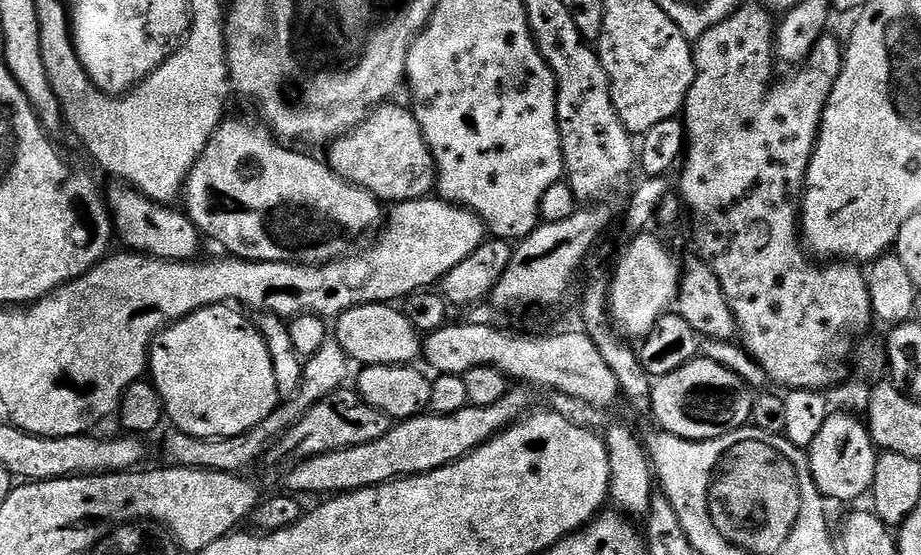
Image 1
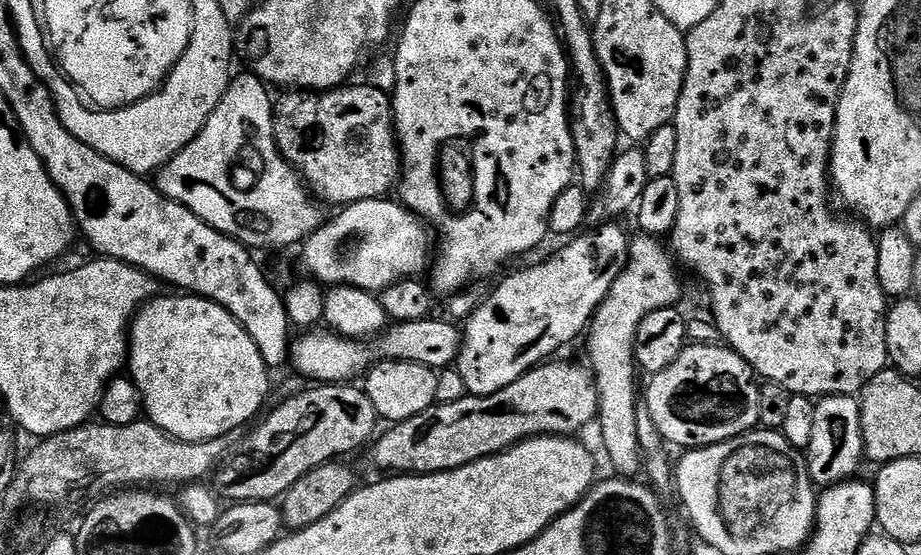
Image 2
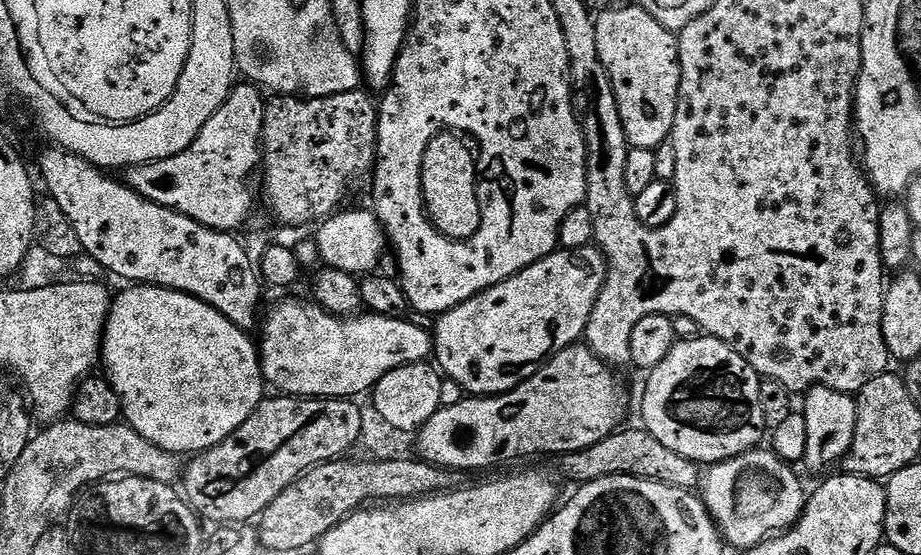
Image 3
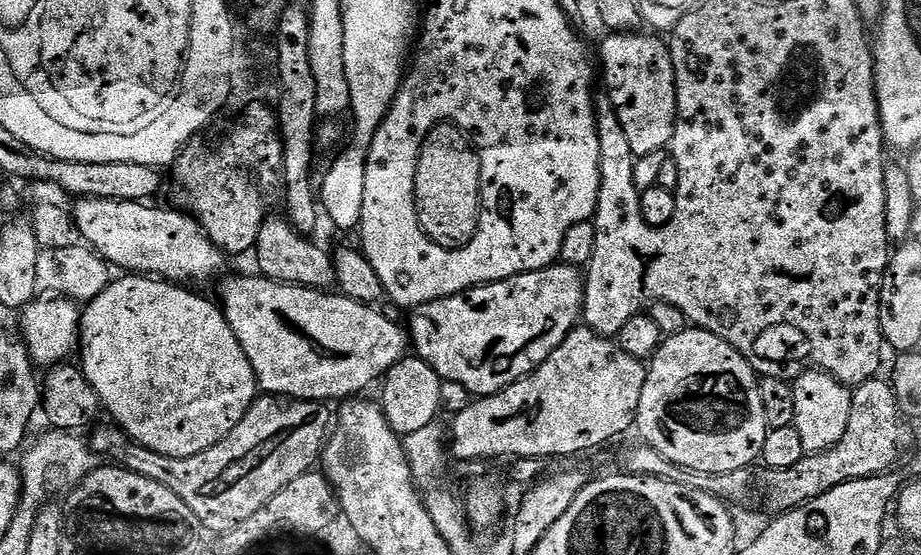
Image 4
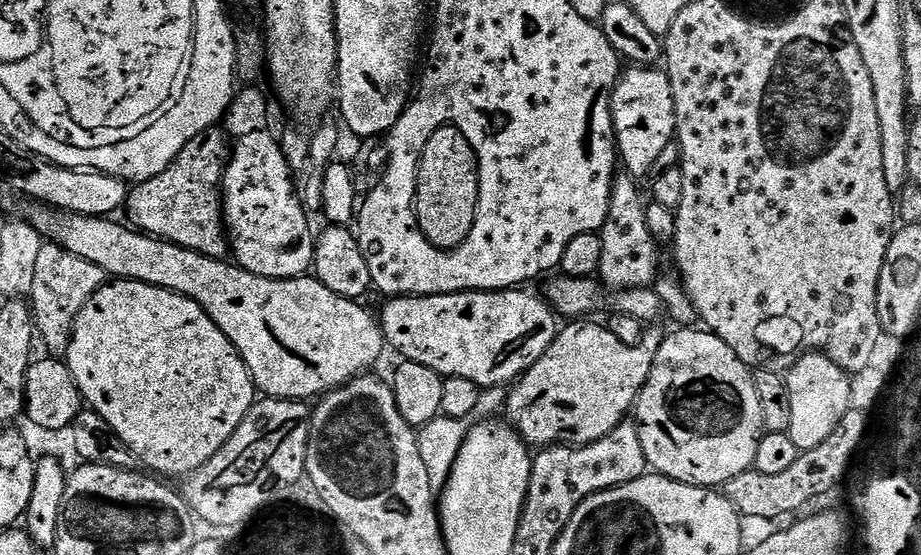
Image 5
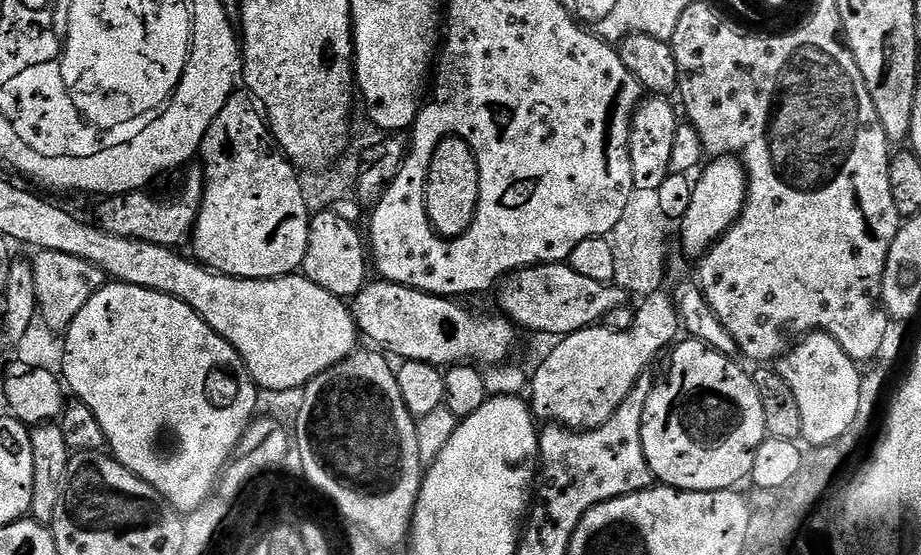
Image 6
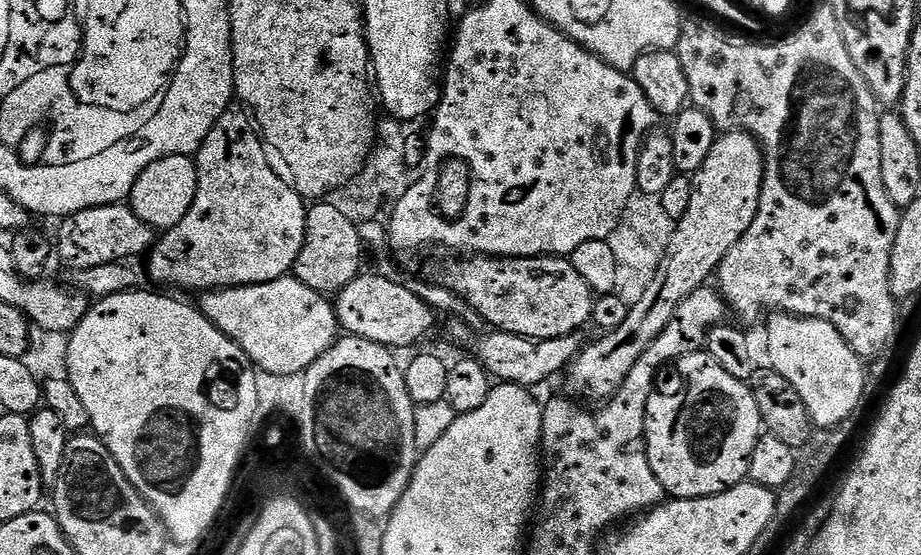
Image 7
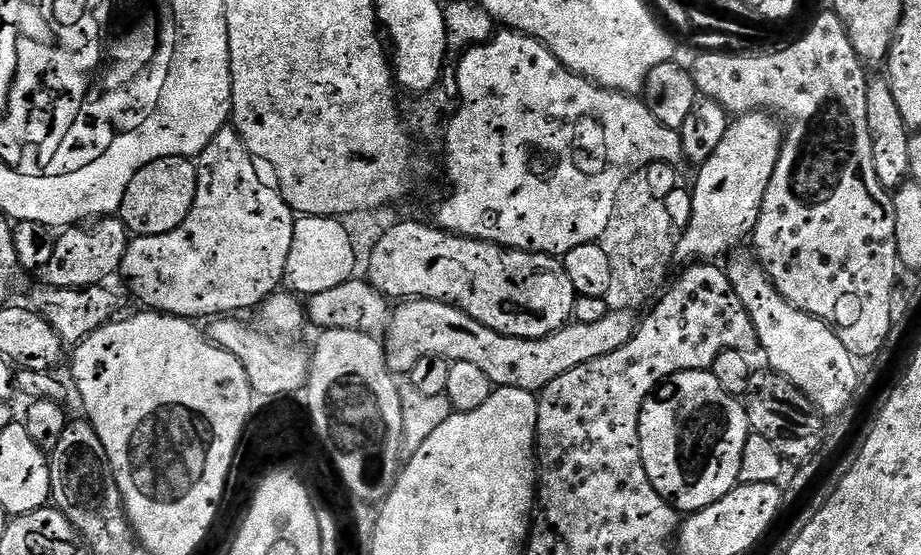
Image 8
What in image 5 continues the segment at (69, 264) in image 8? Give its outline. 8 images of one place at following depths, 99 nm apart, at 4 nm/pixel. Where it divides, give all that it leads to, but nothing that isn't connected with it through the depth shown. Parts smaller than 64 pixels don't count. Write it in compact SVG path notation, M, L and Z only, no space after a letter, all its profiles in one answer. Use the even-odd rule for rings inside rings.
M223 127L208 128L198 138L182 146L178 158L162 174L139 181L129 191L126 203L127 223L138 232L169 240L215 260L224 260L230 252L230 240L222 215L224 170L228 167L230 140Z

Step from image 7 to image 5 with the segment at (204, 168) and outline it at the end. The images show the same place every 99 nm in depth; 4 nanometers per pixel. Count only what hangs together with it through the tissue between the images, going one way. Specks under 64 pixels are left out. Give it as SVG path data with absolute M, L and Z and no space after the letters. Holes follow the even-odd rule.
M244 86L237 91L232 97L232 104L228 107L228 115L222 121L222 127L229 137L234 141L230 148L228 158L228 167L224 170L224 186L222 189L222 215L226 225L227 235L230 237L230 252L234 257L235 263L241 268L245 268L250 274L258 274L266 278L274 278L275 280L292 280L295 276L303 276L312 268L312 259L314 258L314 250L316 249L316 241L314 239L314 231L308 225L310 219L309 213L305 211L304 204L300 200L297 181L294 177L293 168L287 164L286 158L283 156L283 150L280 149L280 141L276 136L272 137L272 132L268 129L268 100L260 93L261 89L256 86Z

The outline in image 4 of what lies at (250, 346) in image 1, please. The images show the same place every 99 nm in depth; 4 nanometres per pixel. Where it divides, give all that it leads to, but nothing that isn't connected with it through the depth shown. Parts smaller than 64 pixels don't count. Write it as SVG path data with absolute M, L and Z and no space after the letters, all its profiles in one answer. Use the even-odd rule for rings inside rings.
M124 274L121 277L121 280L116 278L108 283L105 289L93 300L88 301L83 309L80 319L80 343L78 345L80 361L78 361L78 367L90 382L90 386L94 386L103 411L107 415L109 412L113 416L109 417L123 428L136 443L146 446L158 454L166 454L170 458L190 458L194 454L202 454L202 450L210 450L210 446L222 442L222 438L226 438L226 434L230 434L230 430L234 430L234 426L238 426L238 422L242 422L242 418L250 410L252 403L257 400L258 385L254 370L250 366L250 358L246 358L246 350L242 350L242 346L238 342L230 322L224 317L219 303L213 302L211 304L206 297L195 296L194 293L184 289L187 287L176 282L143 274Z

